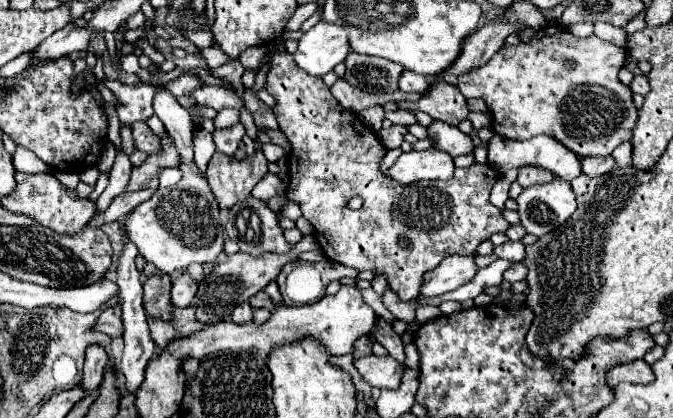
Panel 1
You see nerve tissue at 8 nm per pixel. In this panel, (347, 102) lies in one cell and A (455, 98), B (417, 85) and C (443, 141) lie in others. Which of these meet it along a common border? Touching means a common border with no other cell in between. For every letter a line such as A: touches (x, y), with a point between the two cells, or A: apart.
A: touches (416, 100)
B: touches (414, 92)
C: apart

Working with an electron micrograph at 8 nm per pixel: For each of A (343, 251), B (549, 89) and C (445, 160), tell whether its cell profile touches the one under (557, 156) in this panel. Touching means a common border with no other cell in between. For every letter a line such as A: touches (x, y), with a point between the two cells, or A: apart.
A: touches (495, 168)
B: touches (541, 134)
C: apart

